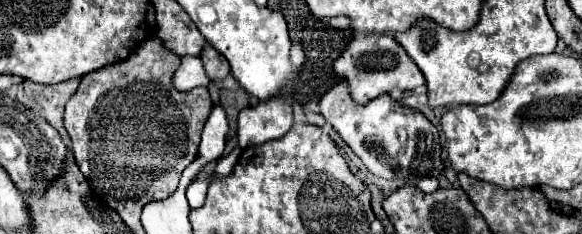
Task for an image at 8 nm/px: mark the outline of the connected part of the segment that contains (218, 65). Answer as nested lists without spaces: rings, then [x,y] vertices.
[[[212,45],[204,47],[204,51],[200,53],[200,59],[204,61],[204,69],[210,81],[218,83],[230,75],[230,65],[226,65],[226,57],[222,57]]]

